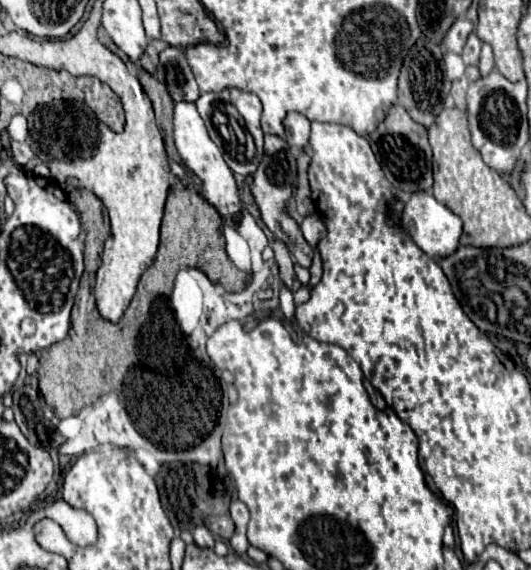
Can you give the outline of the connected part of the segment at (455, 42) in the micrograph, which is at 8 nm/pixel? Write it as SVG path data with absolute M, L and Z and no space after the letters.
M459 17L453 23L453 27L449 29L449 33L447 33L445 41L443 41L445 49L451 51L451 53L461 53L463 45L465 45L465 41L467 41L467 37L469 37L471 31L473 31L473 21L469 21L465 17Z

